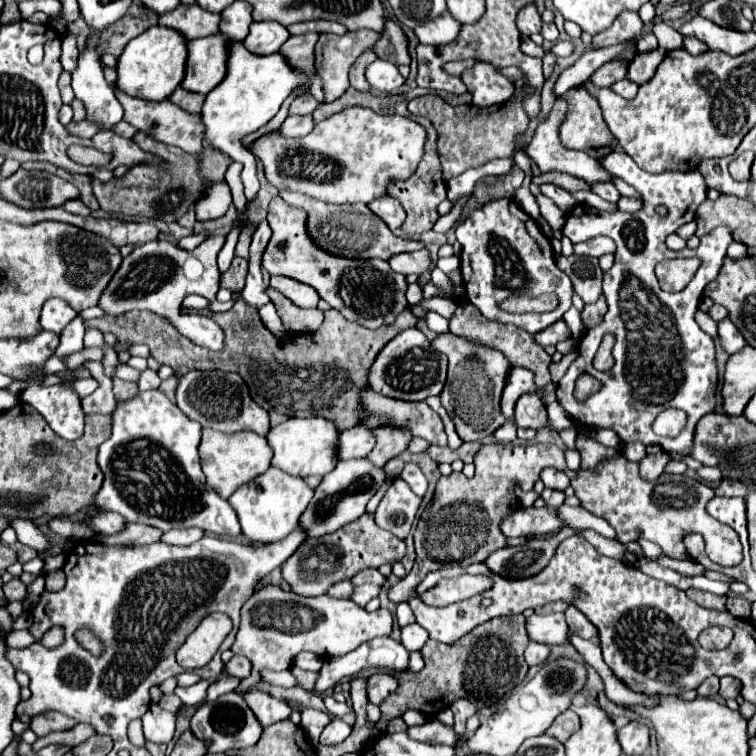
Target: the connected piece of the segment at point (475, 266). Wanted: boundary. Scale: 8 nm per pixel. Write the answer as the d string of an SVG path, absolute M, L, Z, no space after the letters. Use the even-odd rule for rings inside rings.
M497 198L485 202L479 210L471 212L467 220L463 220L455 228L455 236L457 242L463 246L461 276L465 282L467 300L485 318L495 322L511 322L531 334L537 334L553 322L561 320L565 310L571 308L573 284L567 274L557 268L551 240L541 232L537 222L521 210L521 206L513 198ZM523 294L555 294L559 298L559 306L553 312L541 314L513 314L499 308L499 304L509 296Z

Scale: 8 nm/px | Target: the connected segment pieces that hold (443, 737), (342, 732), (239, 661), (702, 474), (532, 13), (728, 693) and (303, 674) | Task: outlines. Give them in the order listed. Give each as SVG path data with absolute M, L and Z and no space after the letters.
M429 720L429 722L419 724L419 726L409 726L407 734L413 740L427 742L427 744L449 744L449 746L455 744L453 728L441 724L439 720Z
M335 718L335 720L331 720L331 722L325 726L325 730L323 730L323 734L321 734L321 744L339 744L339 742L343 742L349 734L351 734L351 726L349 726L347 722Z
M233 656L227 664L225 664L225 670L229 674L233 674L235 678L245 678L249 676L251 672L251 660L249 658L243 658L243 656Z
M701 466L701 468L697 470L697 476L699 476L701 480L707 480L707 482L715 482L715 480L721 480L721 478L723 478L721 472L719 472L719 468L709 468L709 466Z
M527 4L519 16L517 16L517 26L519 26L519 32L523 36L531 36L535 32L541 32L541 26L543 26L543 20L541 20L541 12L537 10L535 4Z
M723 676L721 678L721 690L719 690L723 700L737 700L737 696L741 694L741 682L737 678L731 676Z
M293 666L293 668L291 668L291 674L297 678L297 686L299 686L299 688L305 688L305 690L313 692L313 684L315 684L317 672L307 672L307 670L301 670L301 668Z

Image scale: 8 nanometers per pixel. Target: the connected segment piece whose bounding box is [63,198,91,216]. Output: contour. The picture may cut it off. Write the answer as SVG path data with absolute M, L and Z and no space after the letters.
M75 198L75 200L67 200L67 202L63 204L63 208L69 210L69 212L73 212L73 214L81 214L81 216L87 216L87 214L91 212L79 198Z

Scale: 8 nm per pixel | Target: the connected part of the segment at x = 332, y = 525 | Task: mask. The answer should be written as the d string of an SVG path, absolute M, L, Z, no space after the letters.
M341 460L337 466L323 476L321 484L315 488L315 496L311 498L307 510L299 518L299 528L307 534L307 538L319 538L323 534L331 534L345 524L355 522L365 514L365 506L377 488L385 482L385 472L373 466L369 460Z

